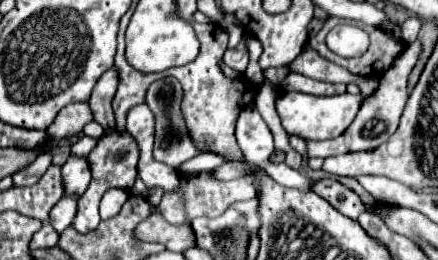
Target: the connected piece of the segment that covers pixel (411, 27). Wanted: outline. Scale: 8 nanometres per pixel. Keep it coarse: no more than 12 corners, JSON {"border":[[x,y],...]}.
{"border":[[407,19],[401,27],[403,41],[413,43],[421,29],[419,19]]}

